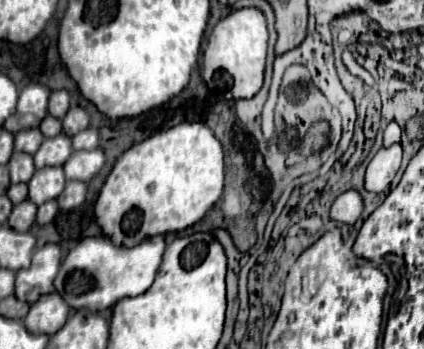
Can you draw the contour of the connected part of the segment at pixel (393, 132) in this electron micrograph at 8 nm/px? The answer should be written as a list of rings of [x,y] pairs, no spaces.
[[[390,122],[390,124],[386,126],[386,130],[384,130],[383,146],[388,148],[394,144],[394,142],[400,142],[400,134],[402,134],[400,126],[398,126],[396,122]]]

